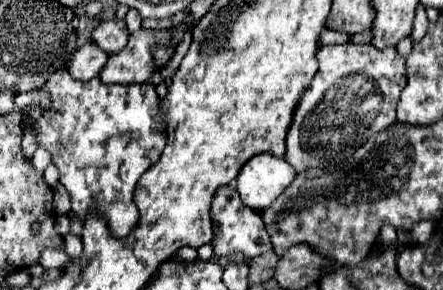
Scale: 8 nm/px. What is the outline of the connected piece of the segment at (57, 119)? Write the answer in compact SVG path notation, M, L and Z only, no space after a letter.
M58 70L44 84L48 92L52 92L52 108L42 112L38 106L30 110L30 124L36 126L40 148L46 148L52 154L52 162L60 170L60 182L66 186L72 212L84 220L84 210L100 208L108 220L110 232L120 238L126 236L138 222L138 210L132 200L138 178L144 174L144 166L154 166L162 154L166 144L164 132L164 116L158 108L158 94L150 84L102 84L100 78L92 78L88 82L76 82L68 70Z

